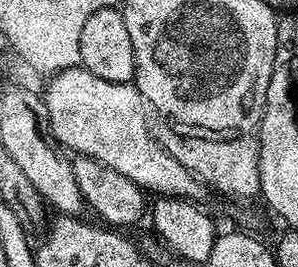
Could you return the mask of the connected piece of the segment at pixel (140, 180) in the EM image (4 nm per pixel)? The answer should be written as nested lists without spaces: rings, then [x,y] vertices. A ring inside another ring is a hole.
[[[81,68],[62,70],[45,83],[44,101],[50,130],[54,133],[54,141],[62,147],[63,151],[74,156],[96,160],[112,168],[112,172],[120,172],[120,176],[128,176],[132,184],[154,196],[198,200],[198,197],[204,193],[202,183],[188,172],[188,168],[184,168],[184,164],[177,162],[158,141],[152,129],[151,119],[148,117],[146,100],[133,82],[100,80],[100,76]]]

